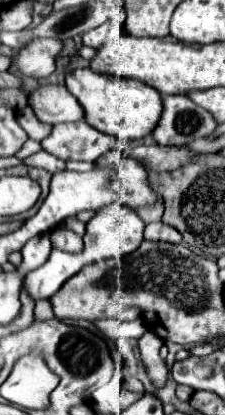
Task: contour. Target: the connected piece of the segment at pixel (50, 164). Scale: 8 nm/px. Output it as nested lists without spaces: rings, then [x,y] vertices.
[[[37,151],[31,157],[23,159],[23,163],[25,165],[31,165],[31,167],[47,169],[49,173],[57,173],[57,171],[63,171],[65,169],[65,163],[61,159],[57,159],[55,155],[49,155],[47,151]]]

